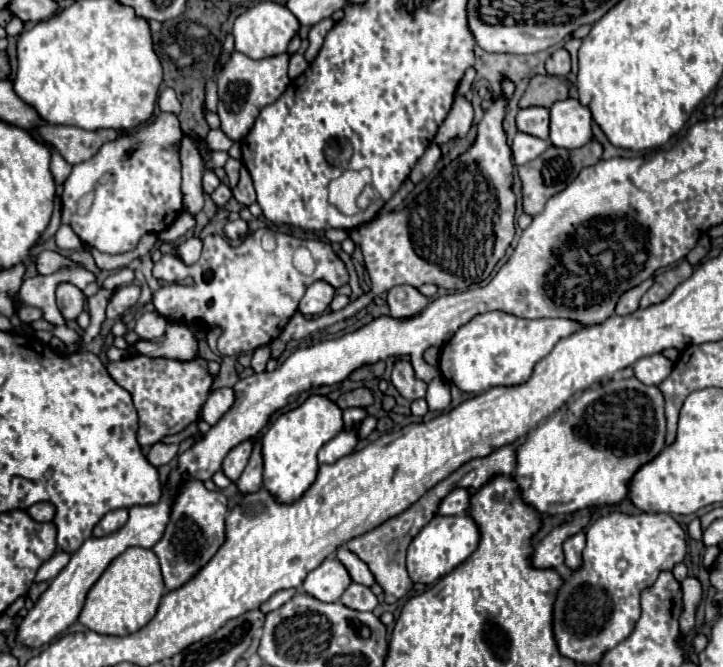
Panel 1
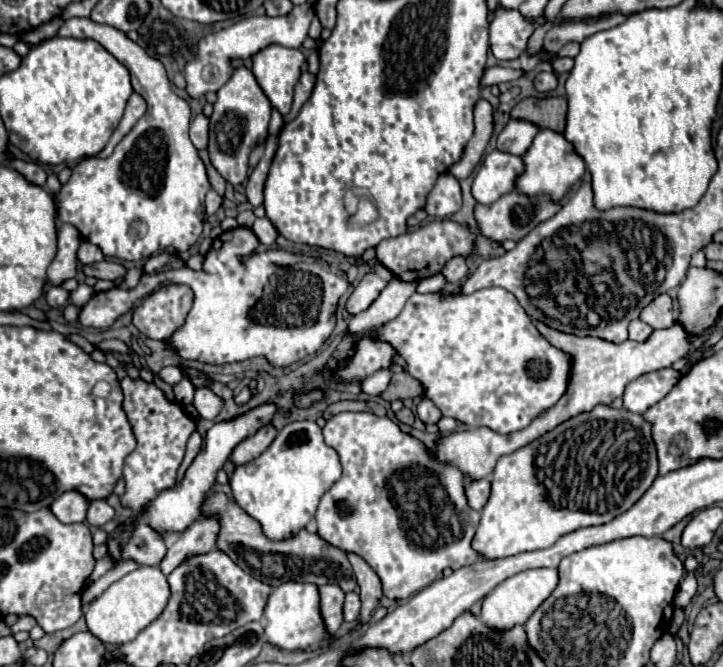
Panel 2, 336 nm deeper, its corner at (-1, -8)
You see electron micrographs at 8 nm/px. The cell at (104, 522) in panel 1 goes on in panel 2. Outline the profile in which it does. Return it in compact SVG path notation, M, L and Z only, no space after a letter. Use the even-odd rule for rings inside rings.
M97 499L89 505L89 511L87 511L87 523L89 525L95 525L95 527L103 527L111 517L113 517L113 509L107 505L105 499Z

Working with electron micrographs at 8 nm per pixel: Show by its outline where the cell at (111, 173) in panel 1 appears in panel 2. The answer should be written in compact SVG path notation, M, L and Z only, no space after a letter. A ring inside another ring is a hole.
M73 17L63 23L63 27L59 29L59 37L93 39L101 43L111 55L115 55L129 69L131 85L135 91L139 91L139 95L143 95L149 109L143 115L143 119L139 119L139 123L115 147L111 157L83 159L79 161L77 167L73 167L69 181L63 183L59 193L53 195L57 207L57 219L75 225L81 237L97 245L105 257L115 257L121 261L139 261L167 247L173 247L175 251L189 251L193 245L197 245L203 231L203 221L205 221L203 199L205 193L209 191L209 181L207 181L205 165L199 159L197 149L189 139L191 111L187 101L173 93L165 67L157 59L151 59L123 31L115 31L113 27L103 27L87 17Z

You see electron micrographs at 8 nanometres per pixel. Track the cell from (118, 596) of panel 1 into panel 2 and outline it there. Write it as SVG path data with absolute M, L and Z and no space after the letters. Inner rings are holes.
M137 567L135 571L115 581L105 593L101 593L95 601L91 601L85 607L87 627L93 635L97 635L105 643L111 645L129 643L139 635L139 631L143 631L163 613L169 595L171 593L167 577L159 571L159 567Z

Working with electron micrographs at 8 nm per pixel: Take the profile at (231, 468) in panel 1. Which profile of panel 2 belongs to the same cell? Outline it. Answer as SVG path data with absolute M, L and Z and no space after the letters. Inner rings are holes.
M269 423L269 425L263 425L257 433L245 437L245 439L233 449L233 453L231 453L233 463L235 463L235 465L243 465L243 463L255 459L255 455L261 455L261 453L271 445L271 441L275 439L275 435L277 435L277 429Z

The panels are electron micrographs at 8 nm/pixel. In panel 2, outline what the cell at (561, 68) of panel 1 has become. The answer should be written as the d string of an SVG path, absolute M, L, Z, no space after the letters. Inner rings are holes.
M547 71L547 73L539 73L535 79L533 79L533 85L537 91L541 93L547 93L547 91L553 91L557 87L557 77L553 71Z

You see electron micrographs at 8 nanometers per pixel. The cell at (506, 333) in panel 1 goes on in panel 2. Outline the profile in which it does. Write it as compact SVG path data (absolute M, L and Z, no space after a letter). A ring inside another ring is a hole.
M503 287L479 289L471 295L463 295L461 291L413 293L403 311L393 321L369 333L369 337L389 343L407 361L407 371L421 383L423 397L433 401L445 417L453 417L467 427L489 427L497 433L521 431L537 415L551 409L565 395L571 381L573 357L553 347L535 329L515 295ZM531 361L539 361L547 369L547 377L531 375Z

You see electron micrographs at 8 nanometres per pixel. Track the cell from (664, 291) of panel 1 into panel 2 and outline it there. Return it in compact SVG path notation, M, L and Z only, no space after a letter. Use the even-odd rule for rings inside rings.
M667 293L655 297L643 311L641 311L641 321L651 325L653 329L667 329L673 325L673 301Z

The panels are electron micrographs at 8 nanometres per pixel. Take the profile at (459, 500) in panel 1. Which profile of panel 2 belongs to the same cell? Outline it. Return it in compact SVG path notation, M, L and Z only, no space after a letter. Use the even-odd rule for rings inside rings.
M477 479L477 481L473 481L469 487L467 487L467 499L469 499L469 505L473 507L473 509L483 509L483 505L487 503L487 499L489 499L489 495L491 495L491 483L489 483L489 479Z

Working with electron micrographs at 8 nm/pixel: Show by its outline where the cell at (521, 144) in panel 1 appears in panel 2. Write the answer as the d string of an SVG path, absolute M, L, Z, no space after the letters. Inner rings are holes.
M491 151L485 155L475 179L473 197L477 203L489 205L501 195L515 189L515 177L523 171L523 159L503 151Z

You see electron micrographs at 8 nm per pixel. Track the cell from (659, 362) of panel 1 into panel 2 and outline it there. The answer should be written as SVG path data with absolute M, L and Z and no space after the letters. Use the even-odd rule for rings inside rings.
M667 367L663 371L653 371L653 373L641 375L639 379L631 381L625 387L623 407L631 413L643 415L651 405L655 405L659 399L663 399L663 395L667 395L667 391L671 391L671 387L675 387L679 377L681 375L671 367Z

